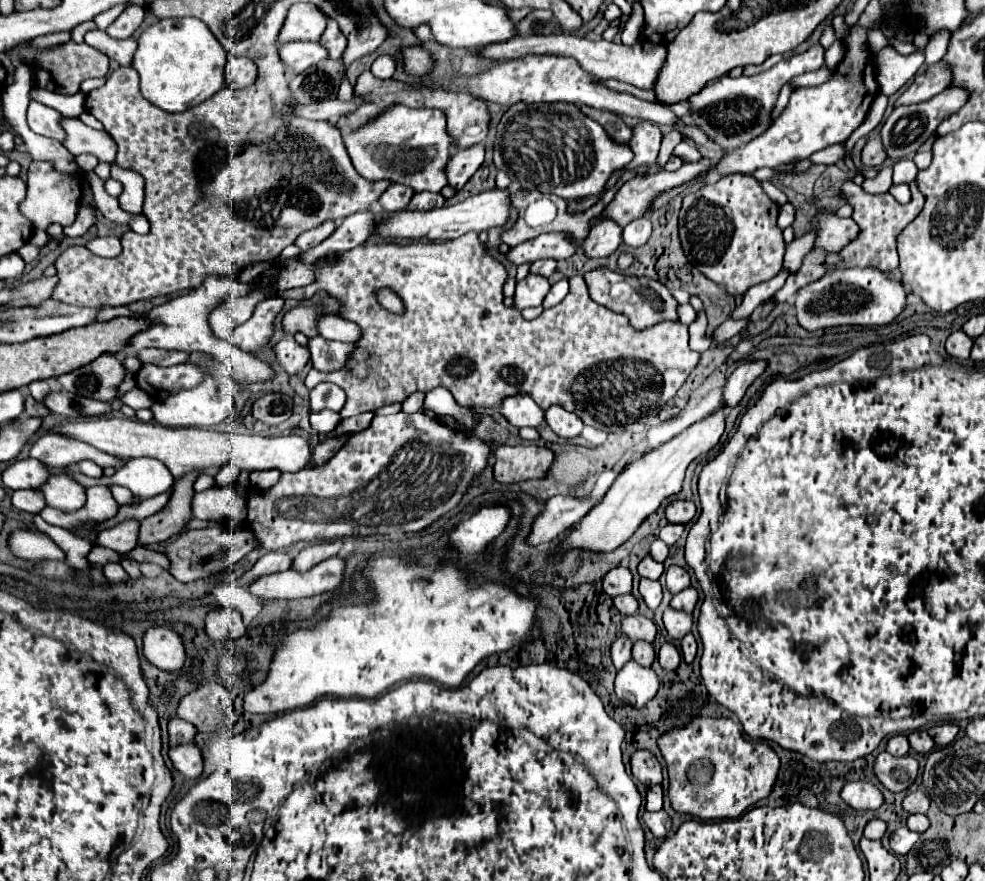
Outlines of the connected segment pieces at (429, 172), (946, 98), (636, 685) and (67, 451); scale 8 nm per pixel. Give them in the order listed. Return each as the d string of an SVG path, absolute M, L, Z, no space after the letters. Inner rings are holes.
M393 106L361 130L347 132L343 136L343 142L355 170L363 178L387 178L397 184L407 184L415 192L441 192L441 188L447 186L443 166L449 158L451 138L447 138L445 134L443 112L439 110L415 110L405 106Z
M947 88L941 94L929 98L927 102L911 104L911 106L901 106L891 112L891 116L885 120L881 126L881 142L887 152L889 160L901 160L901 158L911 158L919 146L937 130L939 122L947 118L949 114L957 112L963 104L967 102L967 90L963 88Z
M627 662L615 678L615 694L621 702L643 708L649 700L655 698L659 688L659 678L651 668L643 668L637 662Z
M57 432L41 436L31 448L31 458L37 458L53 468L71 466L79 460L93 460L101 468L107 468L107 466L121 468L123 464L127 464L125 458L117 458L117 456L107 454L107 452L103 452L83 440L69 438L69 436L57 434Z

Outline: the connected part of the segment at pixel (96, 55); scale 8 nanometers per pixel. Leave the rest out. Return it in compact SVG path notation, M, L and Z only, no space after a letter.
M70 40L63 46L57 46L53 50L43 50L43 52L29 48L27 42L19 44L16 48L21 48L21 56L25 56L27 62L33 62L37 86L57 94L75 94L79 92L79 86L83 80L107 76L107 70L109 70L109 58L101 50L95 50L85 42L77 44Z

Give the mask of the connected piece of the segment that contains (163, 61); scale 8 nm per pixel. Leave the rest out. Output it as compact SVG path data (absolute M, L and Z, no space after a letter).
M165 18L149 26L137 40L133 68L141 76L141 94L165 112L183 112L211 98L225 84L227 52L197 18Z

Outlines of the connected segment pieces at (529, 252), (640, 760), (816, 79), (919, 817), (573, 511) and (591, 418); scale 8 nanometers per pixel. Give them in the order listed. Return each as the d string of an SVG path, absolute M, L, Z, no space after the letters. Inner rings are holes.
M549 232L549 234L541 234L537 238L531 238L523 244L509 248L505 256L511 264L521 266L521 264L531 264L541 258L553 258L553 260L569 258L573 252L575 252L575 246L569 242L569 236L561 236L559 232Z
M637 750L631 756L631 772L645 786L653 786L653 784L663 782L661 764L657 762L657 758L649 750Z
M823 66L823 68L819 68L819 70L815 70L815 72L807 72L807 74L803 74L803 76L793 78L791 84L793 84L795 88L799 88L799 86L821 86L821 84L825 84L831 76L833 76L833 70L829 70L827 66Z
M913 814L907 818L907 828L913 832L925 832L929 826L929 820L925 814Z
M573 496L549 498L533 520L531 532L527 536L527 544L539 546L551 542L559 534L567 532L575 522L579 522L579 518L583 518L589 512L589 508L595 504L597 500L585 500Z
M467 232L461 238L443 244L363 244L335 254L333 258L319 260L319 264L315 264L315 282L303 288L276 291L276 277L271 277L249 296L229 298L211 314L211 328L217 338L229 340L235 326L243 324L260 301L274 296L303 300L311 298L317 290L327 290L329 294L341 298L343 316L361 326L363 338L357 342L357 350L343 370L329 374L309 370L305 378L305 386L309 390L313 390L319 382L333 382L347 394L347 402L339 412L341 418L373 412L381 406L403 402L415 392L427 394L437 386L443 386L453 394L455 402L465 408L497 408L507 396L523 392L529 394L543 410L557 404L567 412L577 414L593 428L617 432L633 422L655 420L659 410L677 394L699 360L699 354L689 350L689 334L685 324L659 322L645 330L633 330L625 314L615 314L589 298L583 276L573 276L571 290L565 300L549 310L543 310L537 322L527 322L517 310L503 306L501 288L505 280L505 268L495 258L485 254L485 246L479 242L475 232ZM381 286L391 286L397 294L401 294L405 314L391 314L377 304L375 290Z

